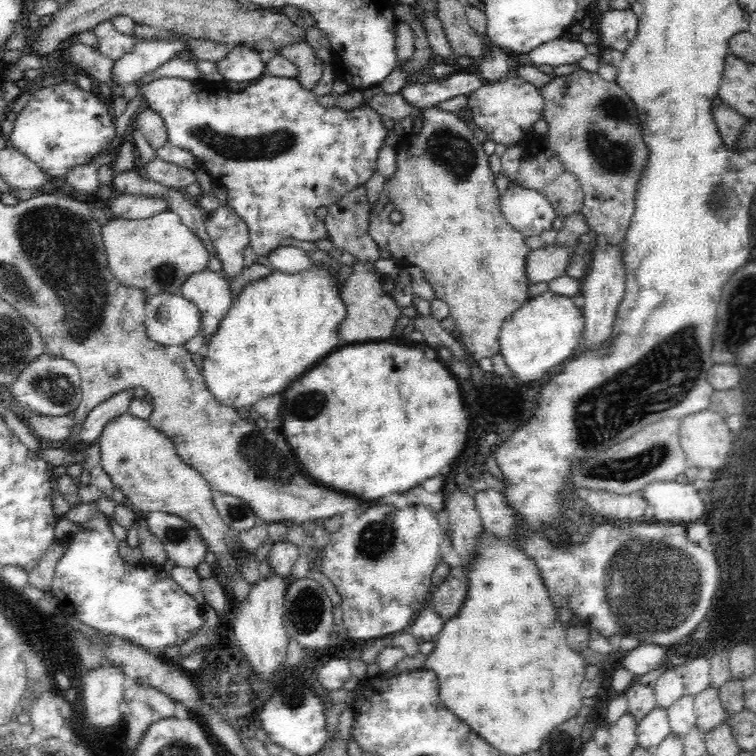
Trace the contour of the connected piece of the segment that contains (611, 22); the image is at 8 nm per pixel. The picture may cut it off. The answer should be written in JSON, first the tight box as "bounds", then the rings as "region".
{"bounds":[600,9,638,52],"region":[[[612,9],[602,10],[600,28],[601,43],[611,50],[625,52],[630,46],[631,40],[638,32],[638,17],[632,9]]]}

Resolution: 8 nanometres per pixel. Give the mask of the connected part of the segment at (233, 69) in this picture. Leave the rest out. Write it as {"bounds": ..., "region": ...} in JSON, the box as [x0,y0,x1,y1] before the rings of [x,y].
{"bounds":[214,45,266,86],"region":[[[236,45],[231,47],[231,51],[218,62],[214,62],[214,65],[218,67],[218,73],[222,75],[221,82],[224,86],[229,81],[232,82],[244,82],[249,81],[253,82],[256,79],[259,79],[262,75],[266,74],[266,54],[252,49],[246,45]]]}

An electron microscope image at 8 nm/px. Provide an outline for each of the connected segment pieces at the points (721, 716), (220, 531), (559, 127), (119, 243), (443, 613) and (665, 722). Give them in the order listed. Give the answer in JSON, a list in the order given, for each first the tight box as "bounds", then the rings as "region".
[{"bounds":[694,686,729,733],"region":[[[711,686],[694,697],[694,710],[697,718],[696,727],[705,733],[723,725],[729,717],[721,704],[719,689]]]},{"bounds":[97,412,248,575],"region":[[[124,412],[118,419],[109,421],[97,442],[100,445],[100,464],[133,509],[180,515],[203,535],[208,551],[216,555],[218,570],[226,575],[240,570],[238,567],[248,551],[237,539],[237,532],[215,510],[207,480],[179,457],[173,442],[164,433],[153,428],[148,421]]]},{"bounds":[540,69,650,246],"region":[[[584,69],[554,77],[540,90],[544,97],[542,119],[548,123],[545,136],[547,146],[552,153],[558,155],[563,167],[578,177],[585,196],[582,213],[589,224],[589,230],[604,234],[610,246],[621,246],[636,211],[636,190],[640,178],[643,177],[650,160],[650,148],[643,133],[643,119],[639,117],[636,103],[624,93],[624,89],[615,80],[606,81],[597,71],[590,72]]]},{"bounds":[101,210,211,296],"region":[[[171,210],[161,211],[152,218],[114,218],[104,224],[101,235],[112,275],[127,287],[140,287],[153,295],[169,293],[182,296],[181,287],[184,282],[187,282],[192,274],[203,273],[203,270],[208,268],[211,258],[204,240],[192,232],[188,226],[182,224],[180,216]]]},{"bounds":[432,566,468,619],"region":[[[464,566],[450,568],[448,577],[435,588],[432,610],[435,610],[442,619],[454,619],[466,600],[468,578]]]},{"bounds":[637,708,671,750],"region":[[[654,708],[637,724],[637,746],[655,750],[671,734],[667,710]]]}]

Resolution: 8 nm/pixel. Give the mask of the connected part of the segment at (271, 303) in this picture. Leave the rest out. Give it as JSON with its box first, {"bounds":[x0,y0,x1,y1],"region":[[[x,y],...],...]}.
{"bounds":[201,264,347,410],"region":[[[314,264],[308,266],[303,271],[279,271],[272,270],[265,278],[257,279],[256,282],[250,282],[248,286],[244,286],[244,290],[240,291],[232,300],[232,306],[228,310],[226,316],[220,321],[219,329],[216,330],[214,336],[205,342],[201,353],[203,355],[202,370],[204,378],[207,379],[208,390],[219,399],[221,403],[229,407],[235,407],[236,410],[241,406],[251,408],[258,400],[270,396],[270,394],[283,394],[283,392],[305,372],[308,372],[314,366],[320,364],[323,358],[326,358],[332,351],[335,351],[342,346],[342,339],[340,339],[339,324],[342,322],[347,314],[347,303],[343,301],[340,288],[336,286],[338,278],[334,278],[332,270]]]}

